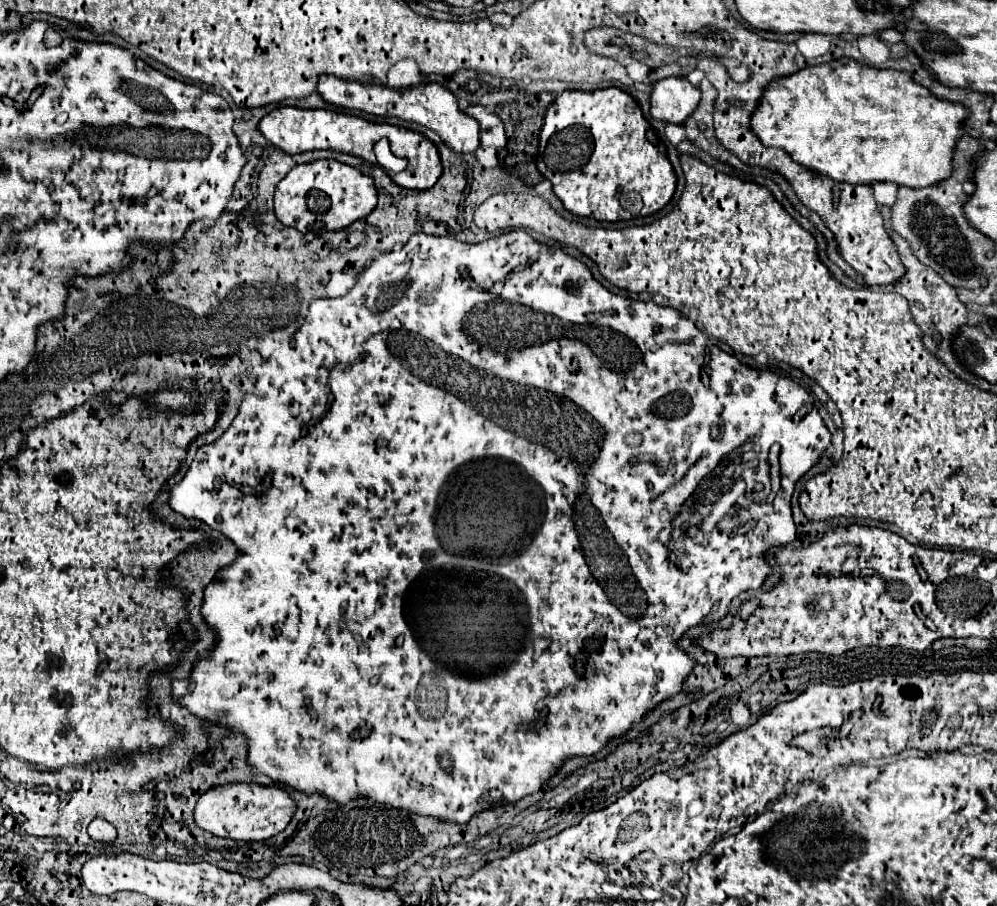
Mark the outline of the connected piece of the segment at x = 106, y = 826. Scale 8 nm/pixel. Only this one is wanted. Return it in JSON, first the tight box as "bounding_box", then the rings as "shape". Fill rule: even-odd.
{"bounding_box":[89,819,117,845],"shape":[[[93,819],[89,823],[89,837],[97,843],[97,845],[107,845],[113,843],[117,839],[117,831],[111,823],[103,821],[103,819]]]}

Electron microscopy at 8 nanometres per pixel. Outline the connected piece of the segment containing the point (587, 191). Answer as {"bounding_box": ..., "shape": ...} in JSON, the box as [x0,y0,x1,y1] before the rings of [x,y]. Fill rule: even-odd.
{"bounding_box":[537,87,677,221],"shape":[[[617,87],[599,89],[593,93],[565,91],[547,109],[539,137],[537,169],[545,179],[551,181],[553,193],[563,203],[563,207],[573,215],[593,217],[597,221],[623,221],[653,215],[671,201],[677,179],[667,159],[665,145],[663,143],[655,145],[645,137],[647,125],[649,123],[643,119],[643,113],[639,105],[633,101],[633,97],[629,97],[625,91]],[[629,191],[637,191],[643,199],[643,209],[637,215],[625,211],[619,203],[619,197]]]}

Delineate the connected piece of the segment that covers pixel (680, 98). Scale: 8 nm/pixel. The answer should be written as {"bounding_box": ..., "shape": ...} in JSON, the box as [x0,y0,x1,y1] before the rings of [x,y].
{"bounding_box":[651,77,701,123],"shape":[[[667,77],[653,85],[651,89],[651,117],[665,123],[683,123],[689,113],[699,105],[701,93],[695,85],[683,81],[681,77]]]}

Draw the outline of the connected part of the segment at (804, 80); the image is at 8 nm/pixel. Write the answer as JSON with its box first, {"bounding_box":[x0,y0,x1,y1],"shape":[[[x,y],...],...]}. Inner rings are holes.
{"bounding_box":[751,59,967,187],"shape":[[[835,59],[823,65],[815,65],[815,67],[805,67],[793,75],[785,75],[785,77],[777,77],[775,81],[771,81],[765,89],[763,95],[759,99],[757,109],[751,113],[751,131],[759,137],[759,141],[765,147],[779,147],[785,153],[791,155],[793,161],[797,161],[799,165],[821,173],[821,175],[829,175],[835,181],[845,181],[845,183],[861,183],[861,185],[869,185],[875,181],[891,181],[895,185],[905,185],[905,187],[929,187],[935,185],[943,179],[947,179],[951,175],[951,155],[955,149],[955,141],[961,135],[961,123],[967,117],[967,109],[963,109],[963,105],[959,103],[949,103],[945,99],[937,99],[935,95],[931,95],[923,85],[915,85],[915,81],[911,81],[911,77],[907,77],[907,73],[903,71],[891,71],[891,69],[875,69],[863,63],[857,63],[853,59]]]}

